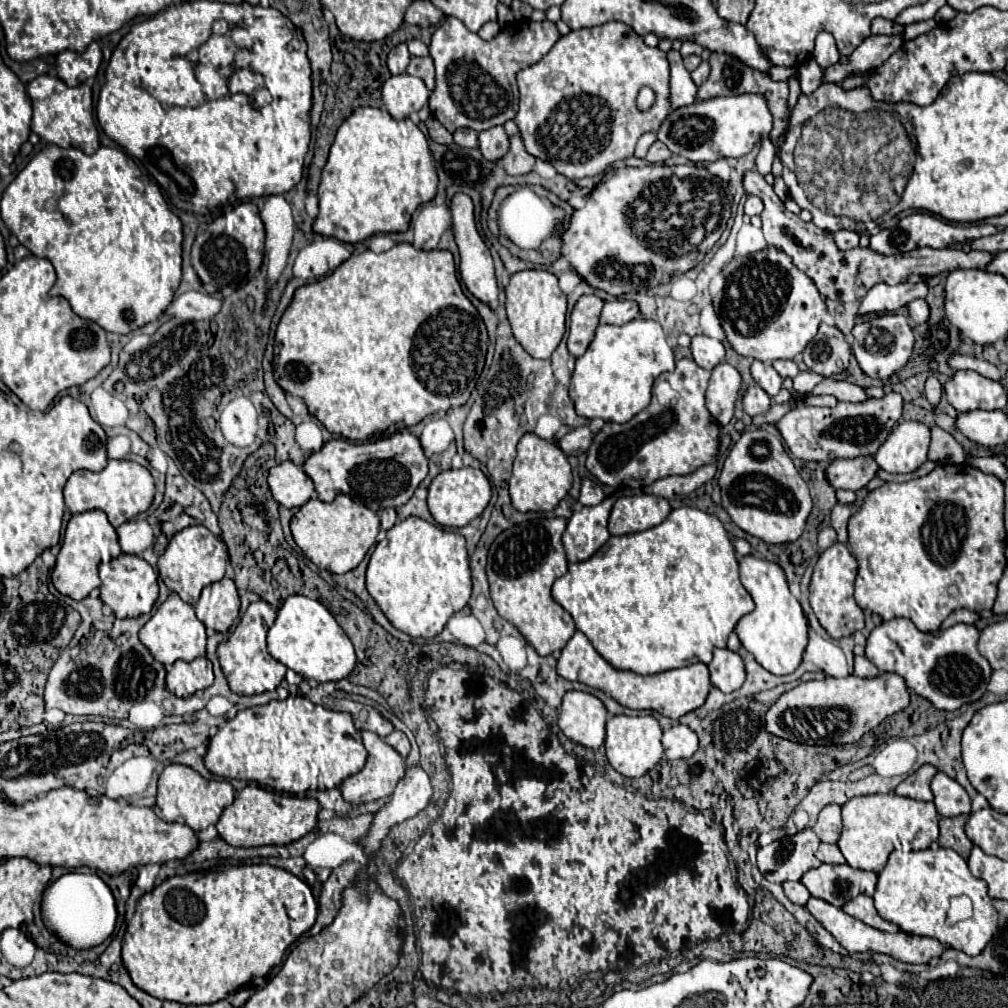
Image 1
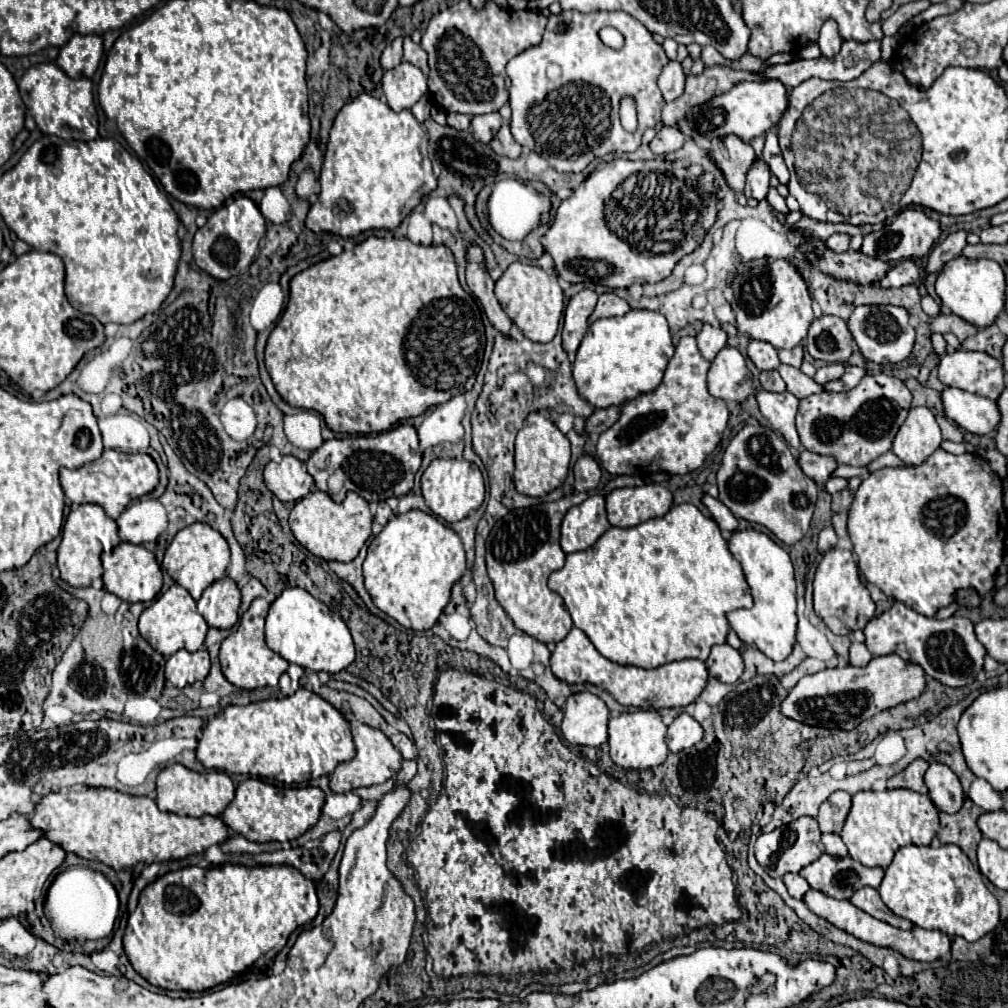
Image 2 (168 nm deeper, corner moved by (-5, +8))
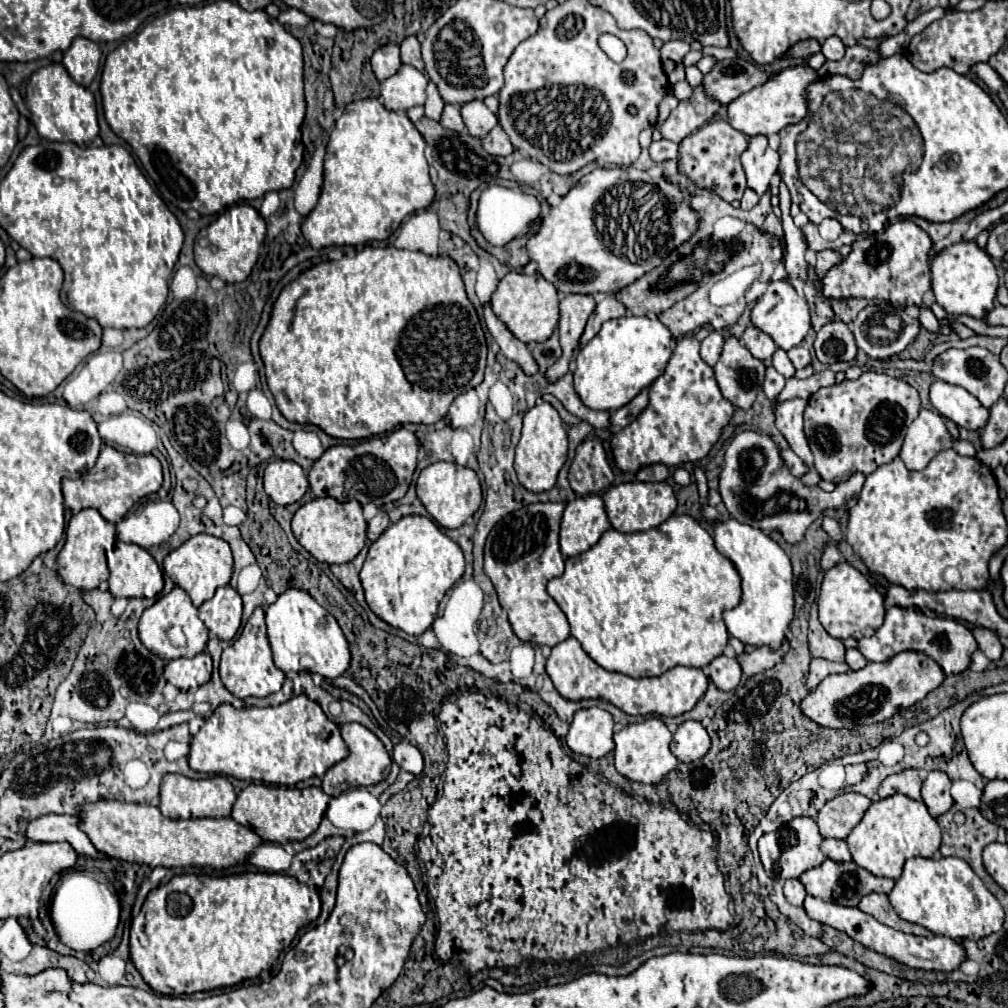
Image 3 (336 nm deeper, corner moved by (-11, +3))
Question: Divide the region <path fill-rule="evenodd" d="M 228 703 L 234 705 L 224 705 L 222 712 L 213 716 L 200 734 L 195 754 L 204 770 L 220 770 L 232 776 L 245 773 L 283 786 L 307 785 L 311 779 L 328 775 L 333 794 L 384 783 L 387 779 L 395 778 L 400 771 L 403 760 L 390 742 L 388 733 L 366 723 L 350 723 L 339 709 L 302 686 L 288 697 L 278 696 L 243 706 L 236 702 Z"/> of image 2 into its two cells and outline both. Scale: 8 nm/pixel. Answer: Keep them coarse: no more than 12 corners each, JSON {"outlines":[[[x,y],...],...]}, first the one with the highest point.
{"outlines":[[[303,689],[224,705],[195,754],[301,786],[356,755],[350,722]],[[350,724],[356,755],[330,773],[333,794],[395,778],[388,733]]]}

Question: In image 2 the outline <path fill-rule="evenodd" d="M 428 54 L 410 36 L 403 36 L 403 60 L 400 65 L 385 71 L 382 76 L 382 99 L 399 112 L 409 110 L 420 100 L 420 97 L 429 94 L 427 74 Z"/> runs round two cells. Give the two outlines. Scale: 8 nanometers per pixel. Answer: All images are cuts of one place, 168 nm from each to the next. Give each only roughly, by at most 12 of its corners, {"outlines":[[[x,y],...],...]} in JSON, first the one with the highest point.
{"outlines":[[[403,36],[403,60],[428,74],[428,54]],[[404,60],[385,71],[382,99],[395,112],[429,94],[427,74]]]}

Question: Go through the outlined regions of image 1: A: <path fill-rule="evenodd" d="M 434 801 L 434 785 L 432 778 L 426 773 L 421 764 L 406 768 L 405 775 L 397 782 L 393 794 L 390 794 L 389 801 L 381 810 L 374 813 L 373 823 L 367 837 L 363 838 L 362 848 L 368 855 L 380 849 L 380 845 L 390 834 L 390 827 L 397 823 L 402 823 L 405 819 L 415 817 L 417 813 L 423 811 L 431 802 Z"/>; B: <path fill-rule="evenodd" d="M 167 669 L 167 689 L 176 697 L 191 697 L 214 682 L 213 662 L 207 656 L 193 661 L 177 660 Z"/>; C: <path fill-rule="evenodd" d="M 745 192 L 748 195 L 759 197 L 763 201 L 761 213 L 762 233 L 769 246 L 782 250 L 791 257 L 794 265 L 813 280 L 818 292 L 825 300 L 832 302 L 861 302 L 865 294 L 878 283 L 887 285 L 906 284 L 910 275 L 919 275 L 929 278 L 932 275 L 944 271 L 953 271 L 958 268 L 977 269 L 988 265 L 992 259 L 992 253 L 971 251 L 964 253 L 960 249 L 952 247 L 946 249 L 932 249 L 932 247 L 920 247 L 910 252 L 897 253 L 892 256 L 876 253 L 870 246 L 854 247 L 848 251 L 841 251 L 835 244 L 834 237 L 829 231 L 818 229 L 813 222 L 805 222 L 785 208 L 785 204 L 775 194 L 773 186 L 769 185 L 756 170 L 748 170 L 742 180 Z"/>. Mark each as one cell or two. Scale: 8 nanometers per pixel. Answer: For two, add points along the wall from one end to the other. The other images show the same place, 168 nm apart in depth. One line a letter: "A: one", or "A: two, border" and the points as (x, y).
A: one
B: one
C: one

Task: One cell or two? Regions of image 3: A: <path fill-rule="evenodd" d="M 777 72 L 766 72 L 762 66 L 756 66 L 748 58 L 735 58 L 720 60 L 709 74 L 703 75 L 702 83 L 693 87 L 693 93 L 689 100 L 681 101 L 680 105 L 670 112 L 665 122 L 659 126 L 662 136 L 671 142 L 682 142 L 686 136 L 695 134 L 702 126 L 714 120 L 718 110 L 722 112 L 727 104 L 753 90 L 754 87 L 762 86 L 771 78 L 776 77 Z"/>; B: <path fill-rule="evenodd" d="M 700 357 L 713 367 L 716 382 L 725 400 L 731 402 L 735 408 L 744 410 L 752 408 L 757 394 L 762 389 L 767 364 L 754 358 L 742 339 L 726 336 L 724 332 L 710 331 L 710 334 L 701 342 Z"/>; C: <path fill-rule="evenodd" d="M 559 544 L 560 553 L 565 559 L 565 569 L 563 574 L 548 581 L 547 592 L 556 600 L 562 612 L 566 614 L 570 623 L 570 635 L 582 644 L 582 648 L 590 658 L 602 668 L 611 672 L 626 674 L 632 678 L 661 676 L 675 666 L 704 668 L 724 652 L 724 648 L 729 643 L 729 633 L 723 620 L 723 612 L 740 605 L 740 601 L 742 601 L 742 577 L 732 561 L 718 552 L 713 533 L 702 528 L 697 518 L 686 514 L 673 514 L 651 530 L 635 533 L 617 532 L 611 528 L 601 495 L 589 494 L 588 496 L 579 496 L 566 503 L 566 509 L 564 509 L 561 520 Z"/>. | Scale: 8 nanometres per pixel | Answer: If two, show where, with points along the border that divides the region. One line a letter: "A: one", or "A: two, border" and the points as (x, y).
A: two, border (701, 85), (703, 90), (713, 99), (716, 99), (723, 108)
B: two, border (726, 336), (722, 351), (713, 367)
C: two, border (610, 528), (588, 549), (565, 559)

